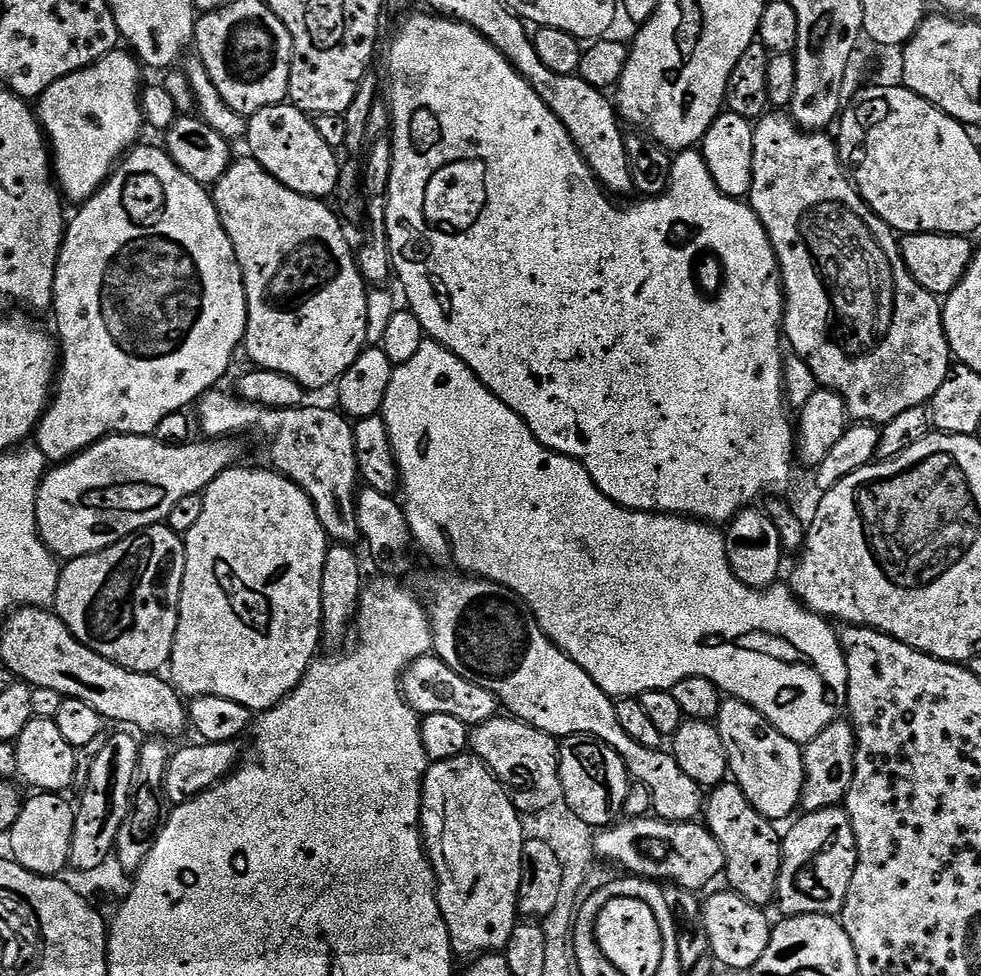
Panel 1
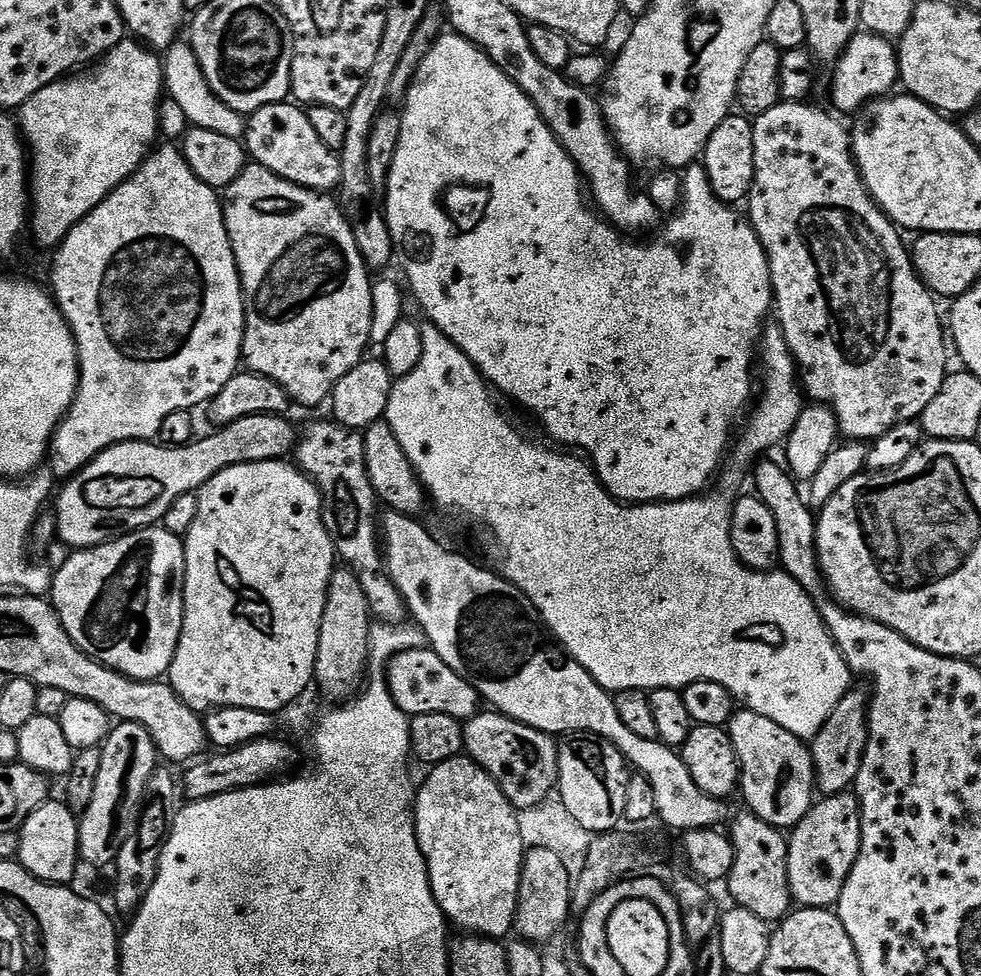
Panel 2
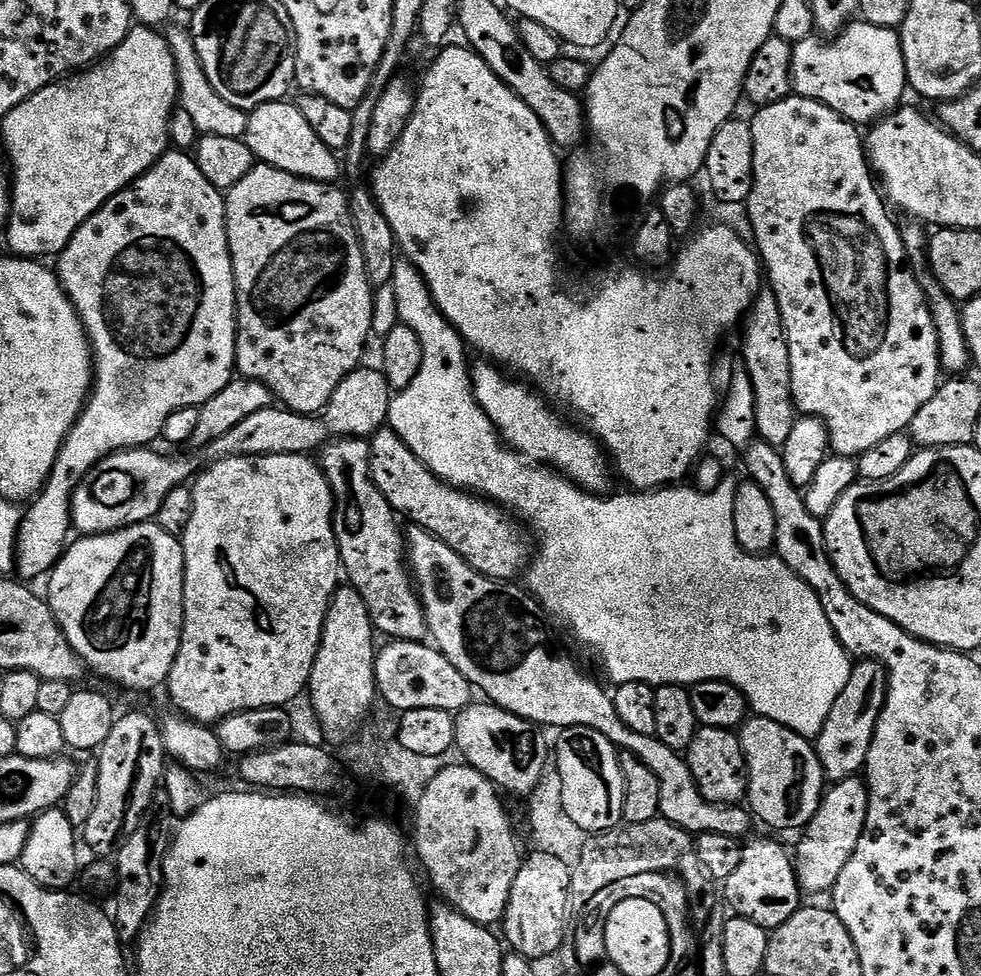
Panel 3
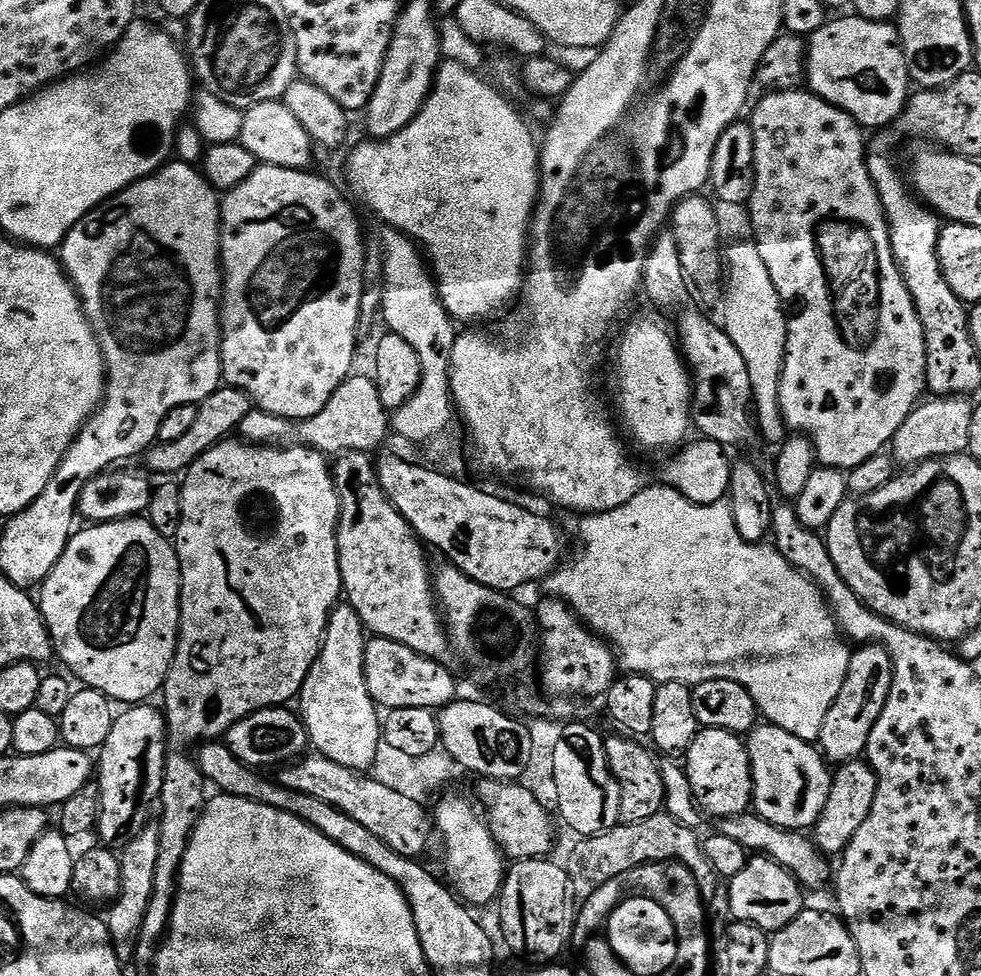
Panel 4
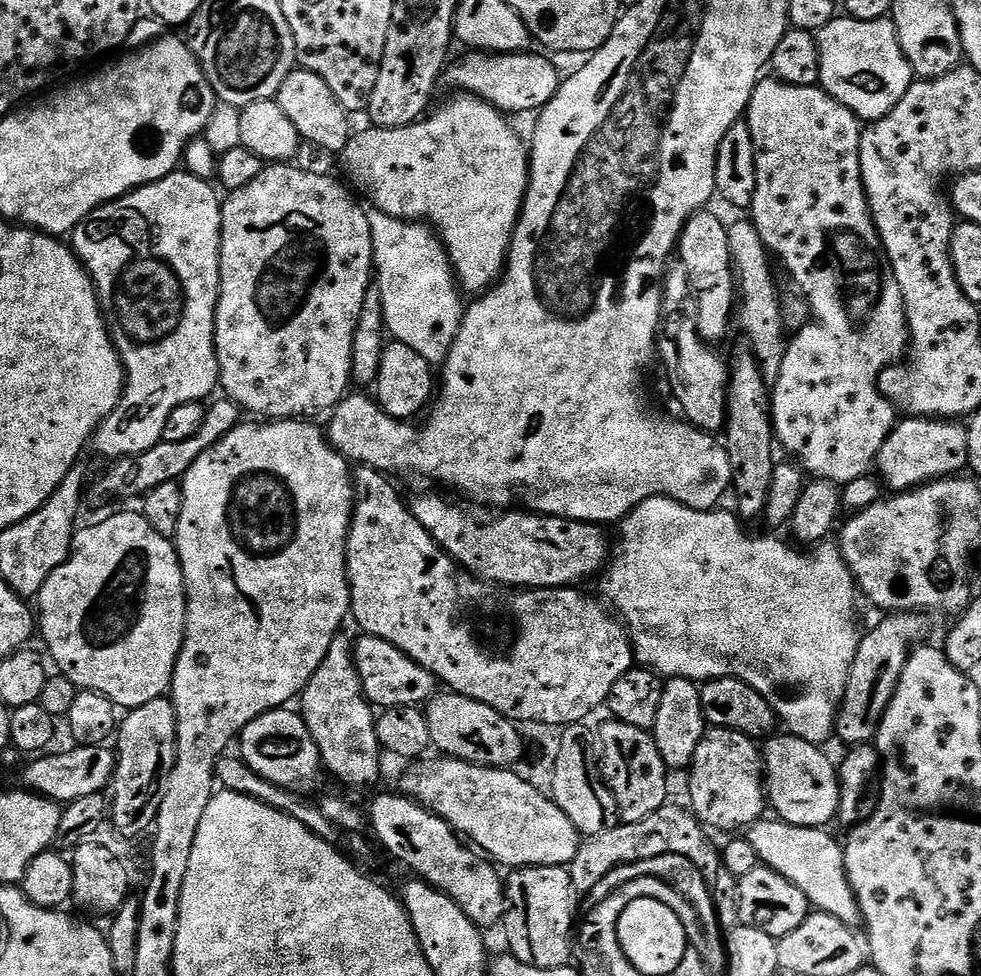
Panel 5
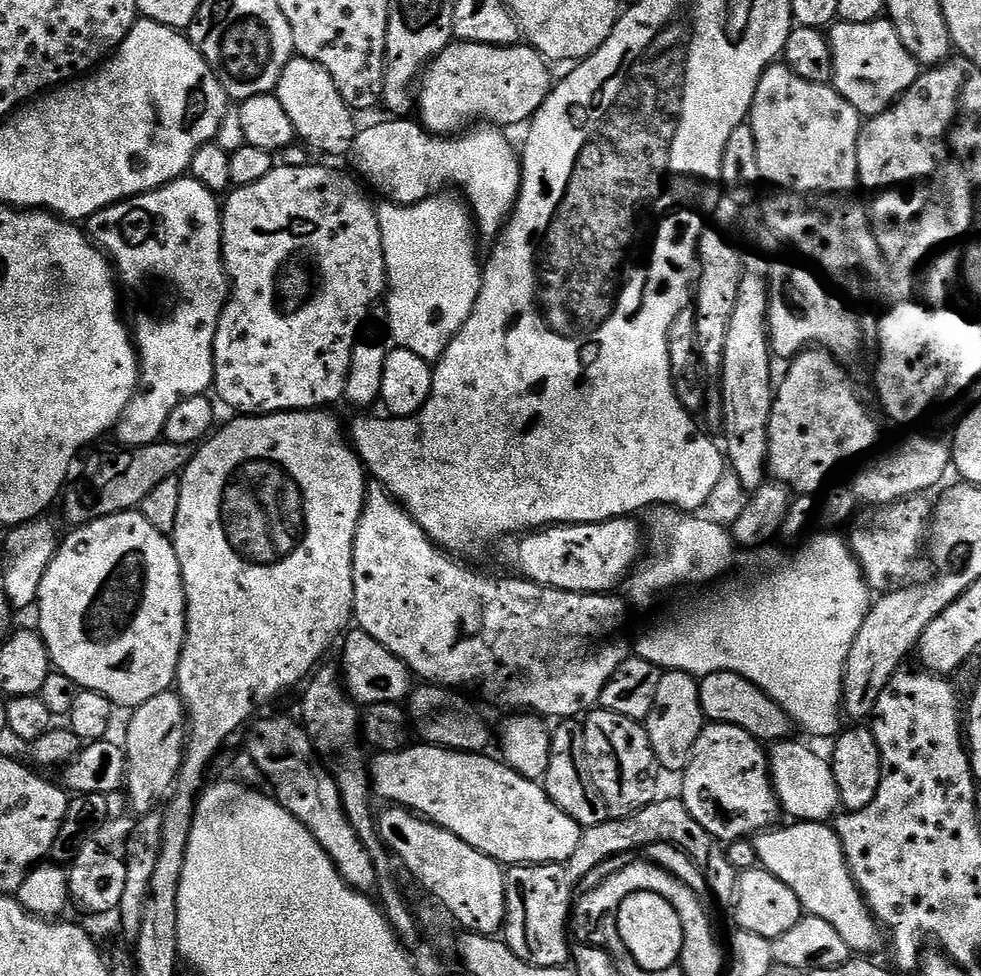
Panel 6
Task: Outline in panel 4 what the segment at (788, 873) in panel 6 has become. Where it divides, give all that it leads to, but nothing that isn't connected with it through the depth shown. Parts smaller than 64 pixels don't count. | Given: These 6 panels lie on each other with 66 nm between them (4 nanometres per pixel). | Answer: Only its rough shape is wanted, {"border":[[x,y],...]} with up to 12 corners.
{"border":[[755,814],[726,816],[719,835],[768,856],[805,889],[829,883],[829,857],[803,831]]}

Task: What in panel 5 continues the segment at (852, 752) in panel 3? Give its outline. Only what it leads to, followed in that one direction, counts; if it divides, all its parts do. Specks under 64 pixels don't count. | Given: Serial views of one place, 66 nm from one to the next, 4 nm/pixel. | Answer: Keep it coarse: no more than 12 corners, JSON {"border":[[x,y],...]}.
{"border":[[897,612],[860,637],[835,735],[875,737],[929,617]]}

